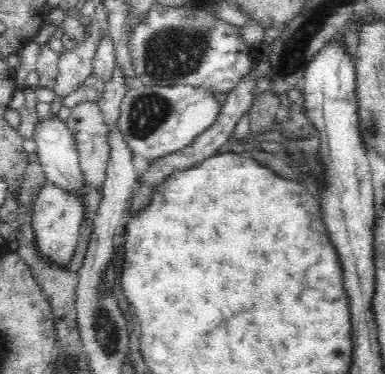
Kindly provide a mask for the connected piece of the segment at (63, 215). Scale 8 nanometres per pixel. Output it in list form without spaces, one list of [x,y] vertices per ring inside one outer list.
[[[51,181],[42,185],[34,200],[31,227],[35,235],[35,247],[45,261],[68,268],[77,248],[77,242],[79,242],[77,238],[79,238],[81,222],[84,220],[83,212],[83,203],[77,195],[71,195],[64,189],[57,188],[57,184]]]

